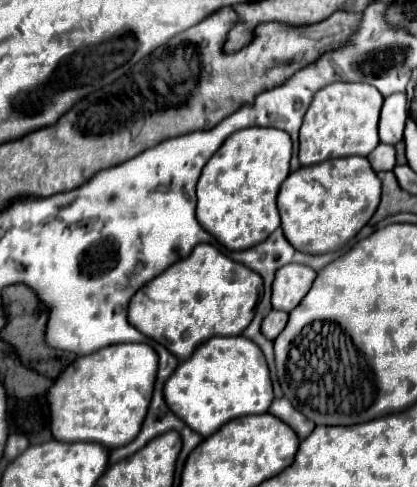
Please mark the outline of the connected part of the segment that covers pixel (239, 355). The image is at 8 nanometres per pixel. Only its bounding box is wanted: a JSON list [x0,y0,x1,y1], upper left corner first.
[164,335,272,437]

